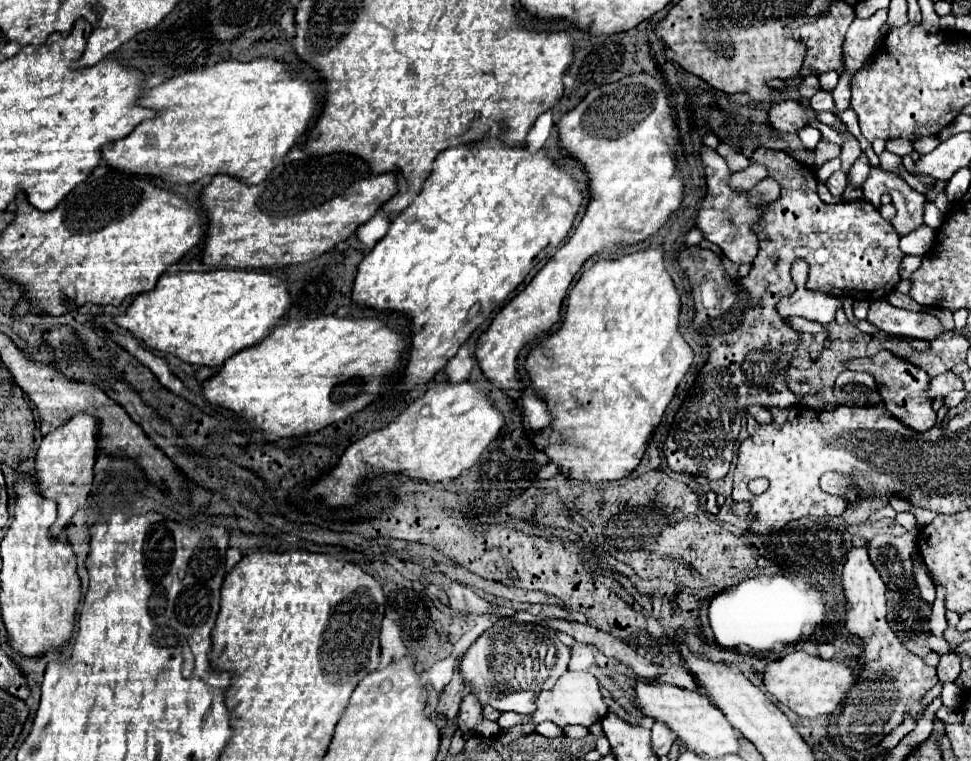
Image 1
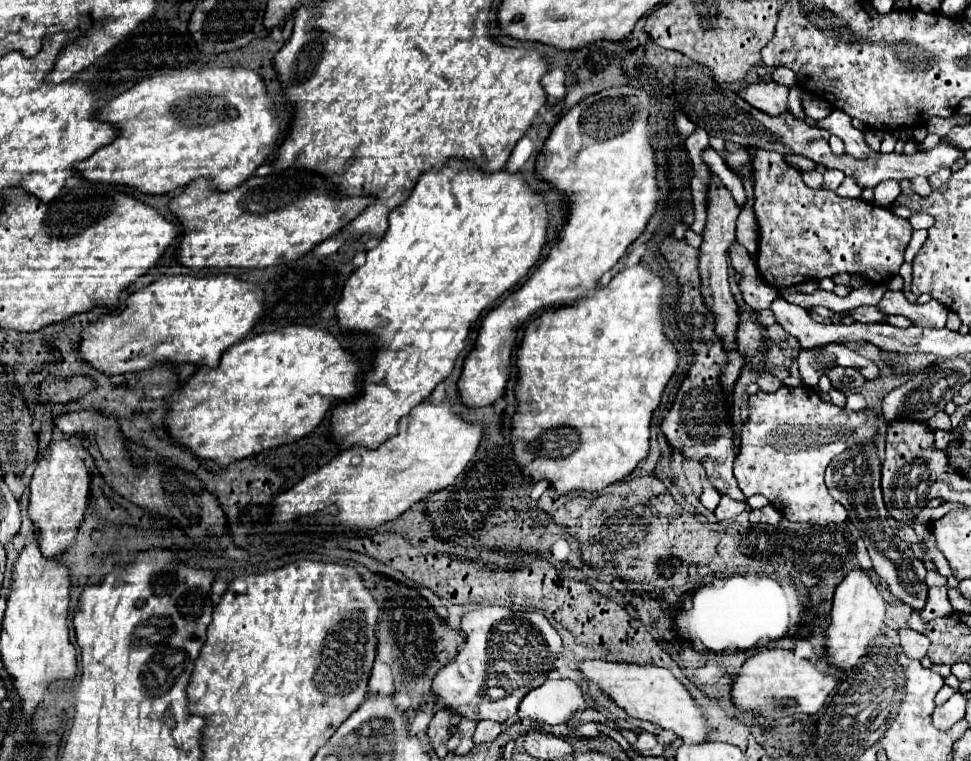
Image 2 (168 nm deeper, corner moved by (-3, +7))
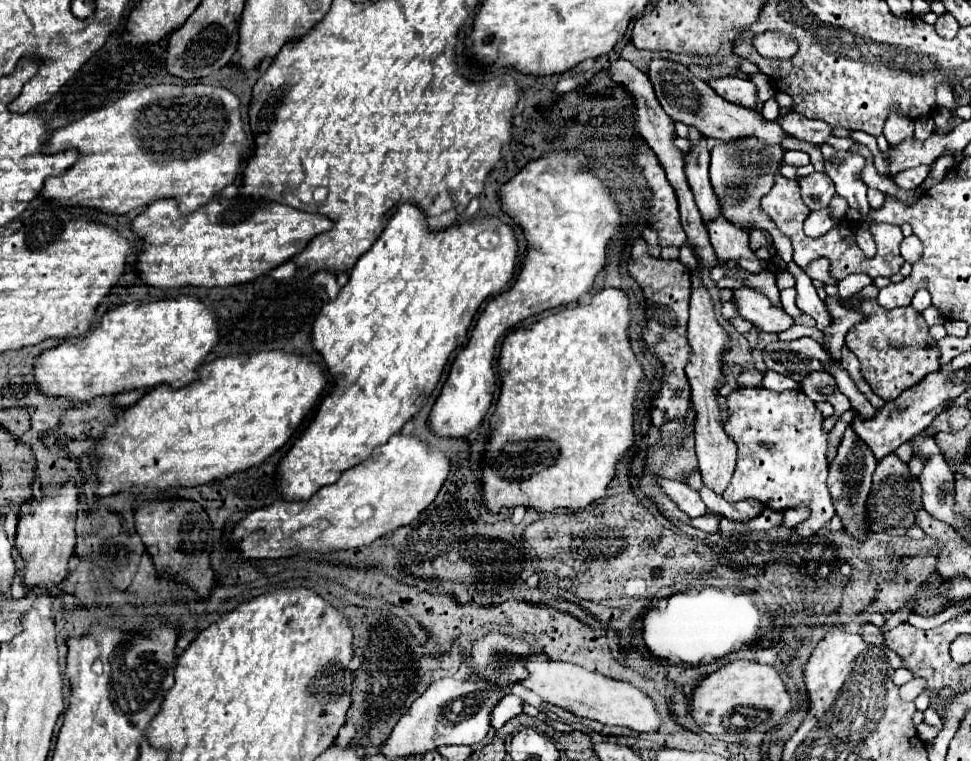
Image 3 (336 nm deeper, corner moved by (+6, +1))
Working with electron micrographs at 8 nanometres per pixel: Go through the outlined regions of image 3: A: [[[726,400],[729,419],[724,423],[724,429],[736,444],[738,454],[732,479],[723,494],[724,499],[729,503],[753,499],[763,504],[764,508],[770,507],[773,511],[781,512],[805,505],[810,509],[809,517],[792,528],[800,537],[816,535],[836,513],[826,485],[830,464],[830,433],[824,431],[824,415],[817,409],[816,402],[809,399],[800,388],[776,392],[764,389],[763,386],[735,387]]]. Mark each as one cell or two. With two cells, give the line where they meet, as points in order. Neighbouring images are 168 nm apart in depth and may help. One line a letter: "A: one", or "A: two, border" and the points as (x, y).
A: one

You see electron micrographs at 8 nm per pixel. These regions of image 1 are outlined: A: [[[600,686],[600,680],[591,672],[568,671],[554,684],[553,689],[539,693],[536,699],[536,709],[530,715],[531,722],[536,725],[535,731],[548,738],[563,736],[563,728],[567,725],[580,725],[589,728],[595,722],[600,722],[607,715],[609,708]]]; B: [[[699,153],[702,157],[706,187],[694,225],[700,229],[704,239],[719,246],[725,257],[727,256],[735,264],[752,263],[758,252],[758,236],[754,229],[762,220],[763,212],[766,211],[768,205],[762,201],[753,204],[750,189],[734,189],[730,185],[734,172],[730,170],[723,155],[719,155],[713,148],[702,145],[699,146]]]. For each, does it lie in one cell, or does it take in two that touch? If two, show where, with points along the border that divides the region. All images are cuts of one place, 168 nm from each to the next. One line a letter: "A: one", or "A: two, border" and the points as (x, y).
A: two, border (536, 725), (541, 721), (550, 719), (562, 729)
B: one

